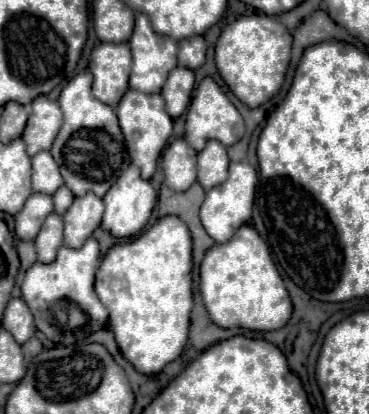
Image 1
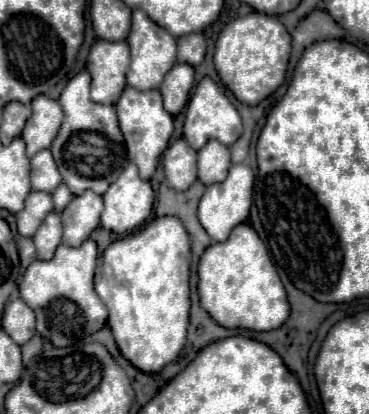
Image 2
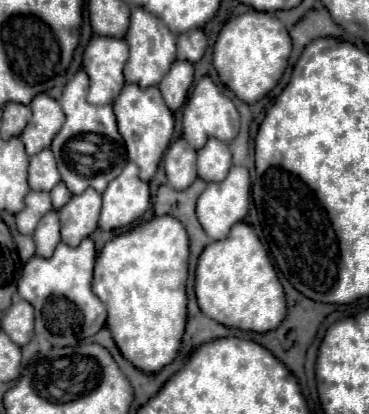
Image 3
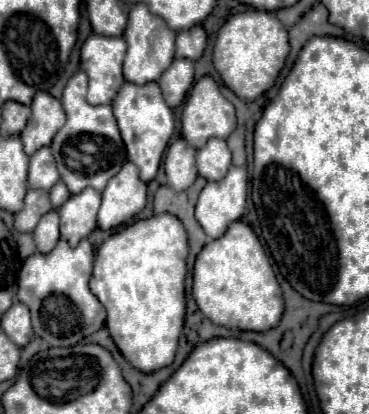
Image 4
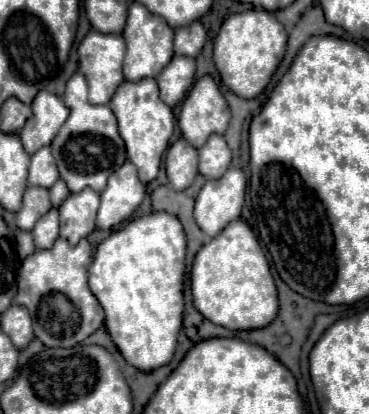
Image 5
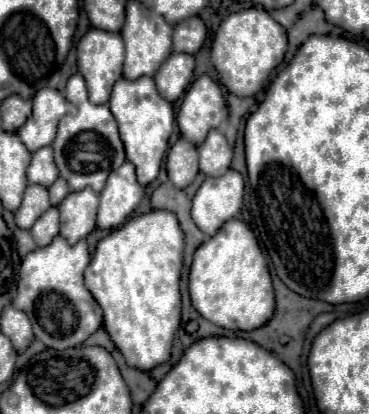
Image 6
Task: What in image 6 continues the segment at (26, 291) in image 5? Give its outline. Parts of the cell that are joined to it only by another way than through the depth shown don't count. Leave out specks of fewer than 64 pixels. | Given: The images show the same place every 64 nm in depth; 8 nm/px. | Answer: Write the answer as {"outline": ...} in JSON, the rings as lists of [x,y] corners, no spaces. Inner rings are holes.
{"outline":[[[56,236],[44,248],[36,248],[22,260],[18,294],[12,304],[26,312],[36,340],[40,340],[44,346],[54,350],[74,348],[102,326],[102,310],[82,280],[88,264],[90,252],[86,240],[70,246],[62,236]]]}

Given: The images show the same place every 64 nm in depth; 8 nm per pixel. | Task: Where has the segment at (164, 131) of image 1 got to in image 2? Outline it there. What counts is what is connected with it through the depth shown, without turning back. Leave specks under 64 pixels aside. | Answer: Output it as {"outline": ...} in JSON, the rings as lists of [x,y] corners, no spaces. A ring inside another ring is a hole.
{"outline":[[[126,86],[120,100],[116,102],[116,112],[118,112],[120,130],[126,140],[128,160],[132,160],[138,166],[142,180],[150,180],[156,170],[156,162],[164,152],[164,148],[168,148],[168,142],[172,136],[172,116],[162,106],[160,90],[142,92],[132,86]]]}

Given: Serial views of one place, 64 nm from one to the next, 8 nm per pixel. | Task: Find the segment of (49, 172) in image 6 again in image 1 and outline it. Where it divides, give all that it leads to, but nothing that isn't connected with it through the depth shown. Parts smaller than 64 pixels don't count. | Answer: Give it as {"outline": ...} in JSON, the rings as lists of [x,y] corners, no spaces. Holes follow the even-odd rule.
{"outline":[[[38,152],[32,156],[32,190],[54,194],[56,188],[62,186],[60,170],[56,168],[56,162],[52,160],[50,152]]]}

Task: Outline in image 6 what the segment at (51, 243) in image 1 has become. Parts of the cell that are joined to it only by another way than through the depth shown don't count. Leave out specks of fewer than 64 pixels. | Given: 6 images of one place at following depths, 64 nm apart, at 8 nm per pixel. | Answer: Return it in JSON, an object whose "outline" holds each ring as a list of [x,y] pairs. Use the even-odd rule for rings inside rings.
{"outline":[[[52,206],[48,208],[48,212],[44,212],[36,224],[30,230],[36,246],[48,246],[52,242],[52,238],[58,234],[58,210]]]}

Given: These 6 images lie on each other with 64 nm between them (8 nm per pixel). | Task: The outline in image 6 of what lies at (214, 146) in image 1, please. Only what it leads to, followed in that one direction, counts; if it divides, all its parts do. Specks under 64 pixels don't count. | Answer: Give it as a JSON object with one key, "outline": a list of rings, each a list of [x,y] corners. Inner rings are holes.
{"outline":[[[220,130],[208,132],[208,140],[198,146],[200,170],[206,176],[222,176],[230,168],[232,148]]]}

